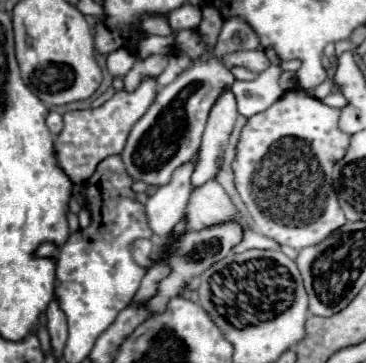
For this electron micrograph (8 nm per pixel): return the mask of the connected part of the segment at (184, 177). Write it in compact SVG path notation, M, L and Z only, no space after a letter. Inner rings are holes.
M193 162L181 166L173 180L165 186L161 186L145 204L149 226L155 234L167 236L171 228L185 216L185 206L189 202L191 184L189 176L193 172Z

